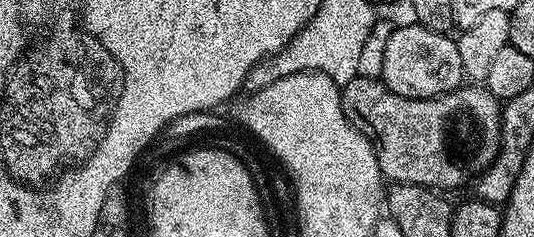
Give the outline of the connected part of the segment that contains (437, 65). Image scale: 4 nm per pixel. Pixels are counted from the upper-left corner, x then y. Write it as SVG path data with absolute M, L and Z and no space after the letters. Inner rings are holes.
M416 21L406 27L394 26L391 37L387 37L387 49L383 49L381 82L391 93L408 99L433 99L462 86L463 76L456 38L443 31L432 31Z

